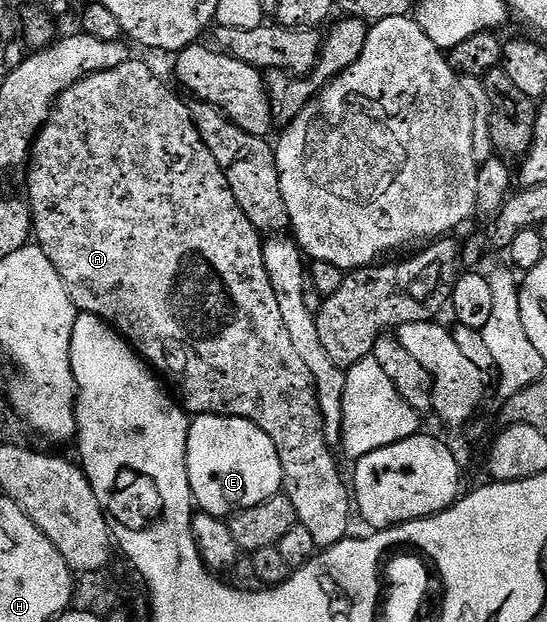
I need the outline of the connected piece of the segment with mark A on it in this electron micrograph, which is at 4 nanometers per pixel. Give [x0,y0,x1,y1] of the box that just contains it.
[27,60,351,548]

